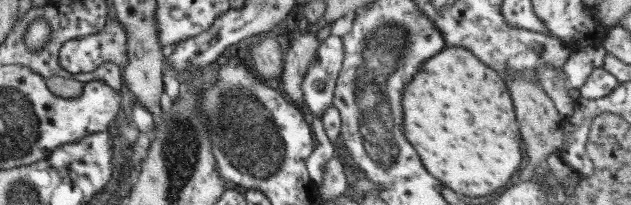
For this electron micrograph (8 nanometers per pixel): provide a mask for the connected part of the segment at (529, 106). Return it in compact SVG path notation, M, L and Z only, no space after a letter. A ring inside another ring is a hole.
M503 76L503 78L509 86L509 94L511 94L513 108L515 108L515 118L519 122L519 132L527 144L527 154L529 154L529 164L521 172L521 180L529 180L529 178L533 178L537 168L543 166L543 160L547 158L547 154L563 148L563 142L565 142L565 132L561 128L563 118L559 116L557 106L551 100L551 96L547 96L545 90L539 88L537 84L521 80L521 78L511 78L511 76Z

